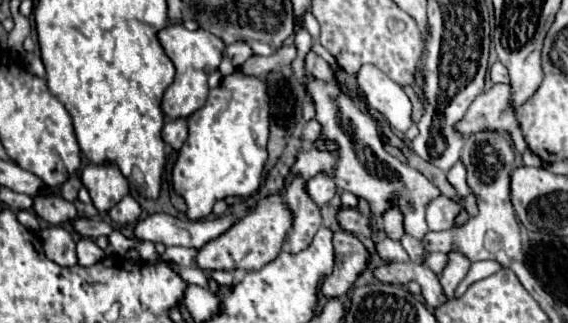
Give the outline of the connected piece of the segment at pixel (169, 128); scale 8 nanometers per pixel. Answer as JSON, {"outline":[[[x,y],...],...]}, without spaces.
{"outline":[[[187,118],[167,120],[163,126],[163,140],[169,146],[173,146],[175,150],[179,150],[183,146],[183,142],[187,140]]]}

